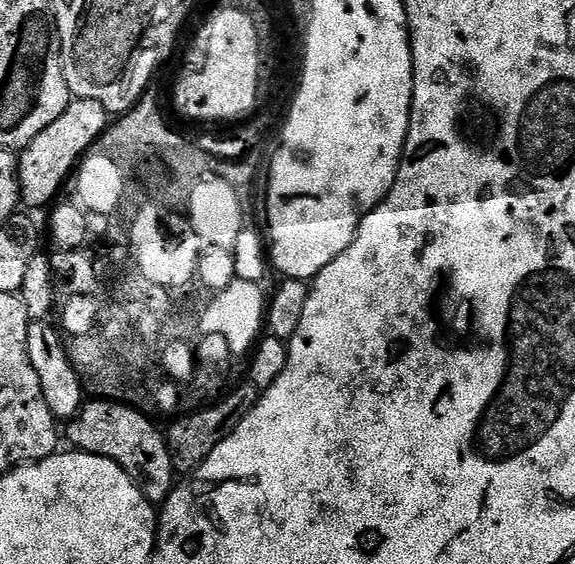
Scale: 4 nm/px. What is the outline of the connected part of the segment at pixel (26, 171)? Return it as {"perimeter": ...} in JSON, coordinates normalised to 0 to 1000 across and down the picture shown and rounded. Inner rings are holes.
{"perimeter":[[[146,172],[125,177],[106,211],[85,218],[85,225],[78,225],[78,232],[71,232],[71,239],[64,239],[64,246],[50,252],[31,273],[30,316],[38,362],[56,363],[61,371],[71,369],[73,363],[87,365],[97,355],[94,349],[101,346],[110,319],[122,307],[125,312],[141,280],[179,241],[188,222],[190,202],[181,186]]]}

